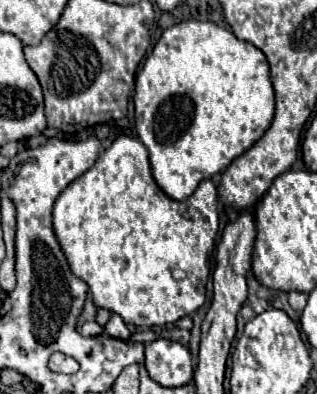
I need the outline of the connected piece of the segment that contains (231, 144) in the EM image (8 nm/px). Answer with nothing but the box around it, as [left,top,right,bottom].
[135,20,275,200]

